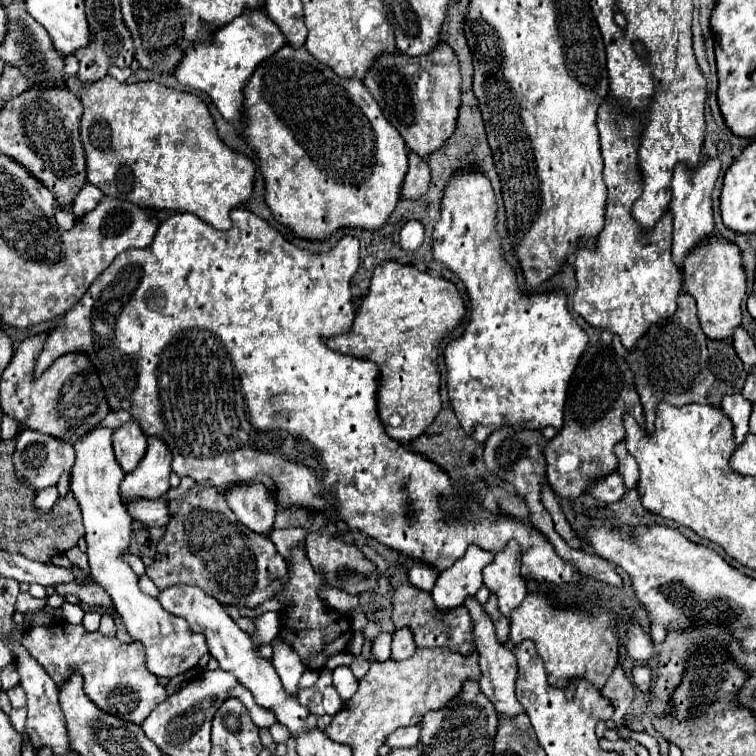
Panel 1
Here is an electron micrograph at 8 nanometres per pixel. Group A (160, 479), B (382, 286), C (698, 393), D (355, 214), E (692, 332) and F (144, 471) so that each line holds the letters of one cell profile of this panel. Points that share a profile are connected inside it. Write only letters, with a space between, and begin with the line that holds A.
A F
B
C E
D

